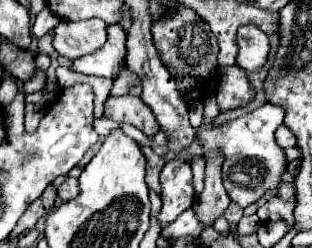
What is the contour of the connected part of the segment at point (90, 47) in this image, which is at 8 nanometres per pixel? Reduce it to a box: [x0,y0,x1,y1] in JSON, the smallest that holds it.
[54,21,106,59]

